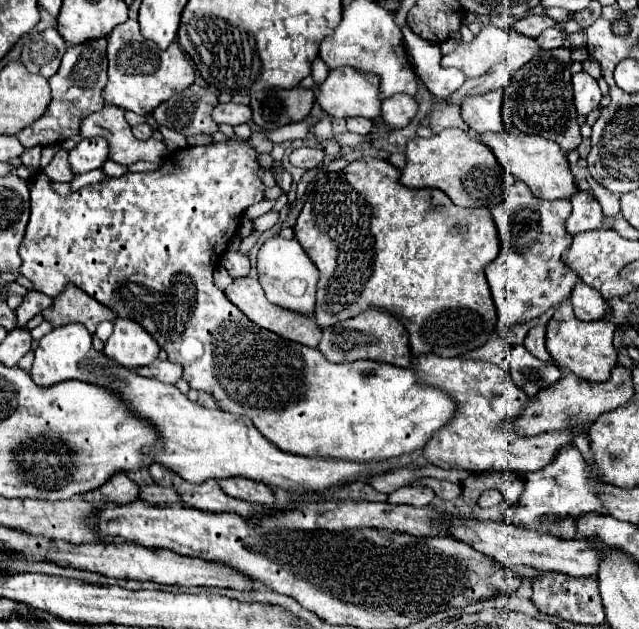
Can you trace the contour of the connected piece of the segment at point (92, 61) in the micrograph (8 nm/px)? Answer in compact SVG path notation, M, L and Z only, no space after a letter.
M100 37L66 47L58 73L48 79L52 89L52 103L48 111L36 123L28 125L24 131L16 135L24 147L34 147L34 145L46 147L52 145L52 139L62 143L68 137L78 135L82 119L94 111L100 111L106 105L106 101L102 99L102 89L106 85L106 69L108 69L106 45L108 37Z

